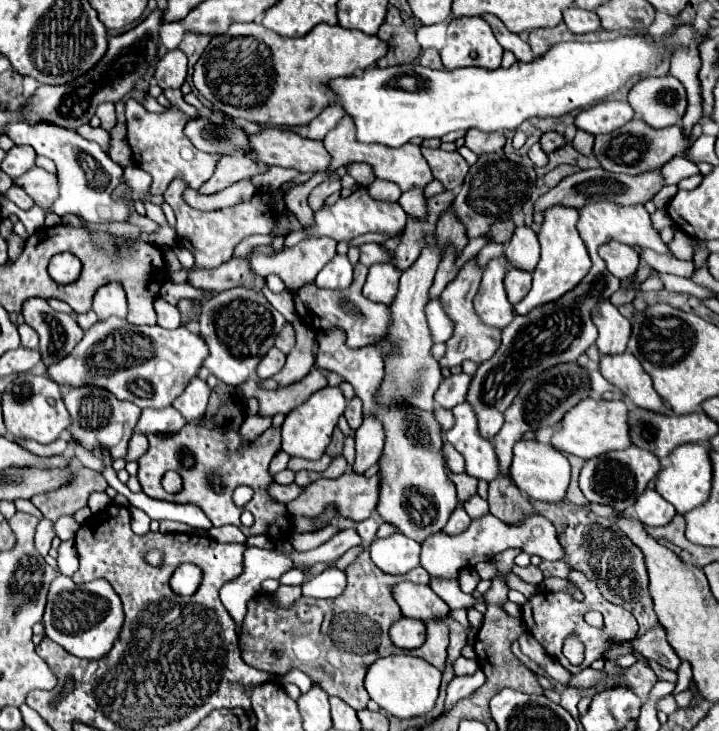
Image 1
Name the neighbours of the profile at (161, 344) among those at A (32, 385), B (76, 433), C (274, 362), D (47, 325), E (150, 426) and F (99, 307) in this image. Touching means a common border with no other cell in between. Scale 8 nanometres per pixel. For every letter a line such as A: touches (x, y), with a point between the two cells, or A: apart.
A: touches (51, 380)
B: touches (107, 391)
C: apart
D: touches (69, 352)
E: touches (156, 407)
F: touches (114, 316)

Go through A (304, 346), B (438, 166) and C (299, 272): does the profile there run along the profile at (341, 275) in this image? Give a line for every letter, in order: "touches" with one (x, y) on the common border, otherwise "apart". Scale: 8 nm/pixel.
A: apart
B: apart
C: touches (325, 266)

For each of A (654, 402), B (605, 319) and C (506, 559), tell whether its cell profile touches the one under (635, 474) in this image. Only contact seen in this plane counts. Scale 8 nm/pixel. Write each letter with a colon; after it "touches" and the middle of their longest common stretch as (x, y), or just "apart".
A: apart
B: apart
C: apart

